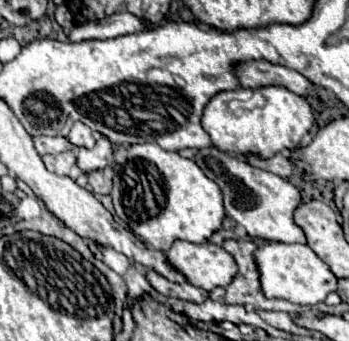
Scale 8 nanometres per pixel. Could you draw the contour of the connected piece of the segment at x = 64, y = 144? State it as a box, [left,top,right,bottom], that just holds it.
[34,136,72,156]

